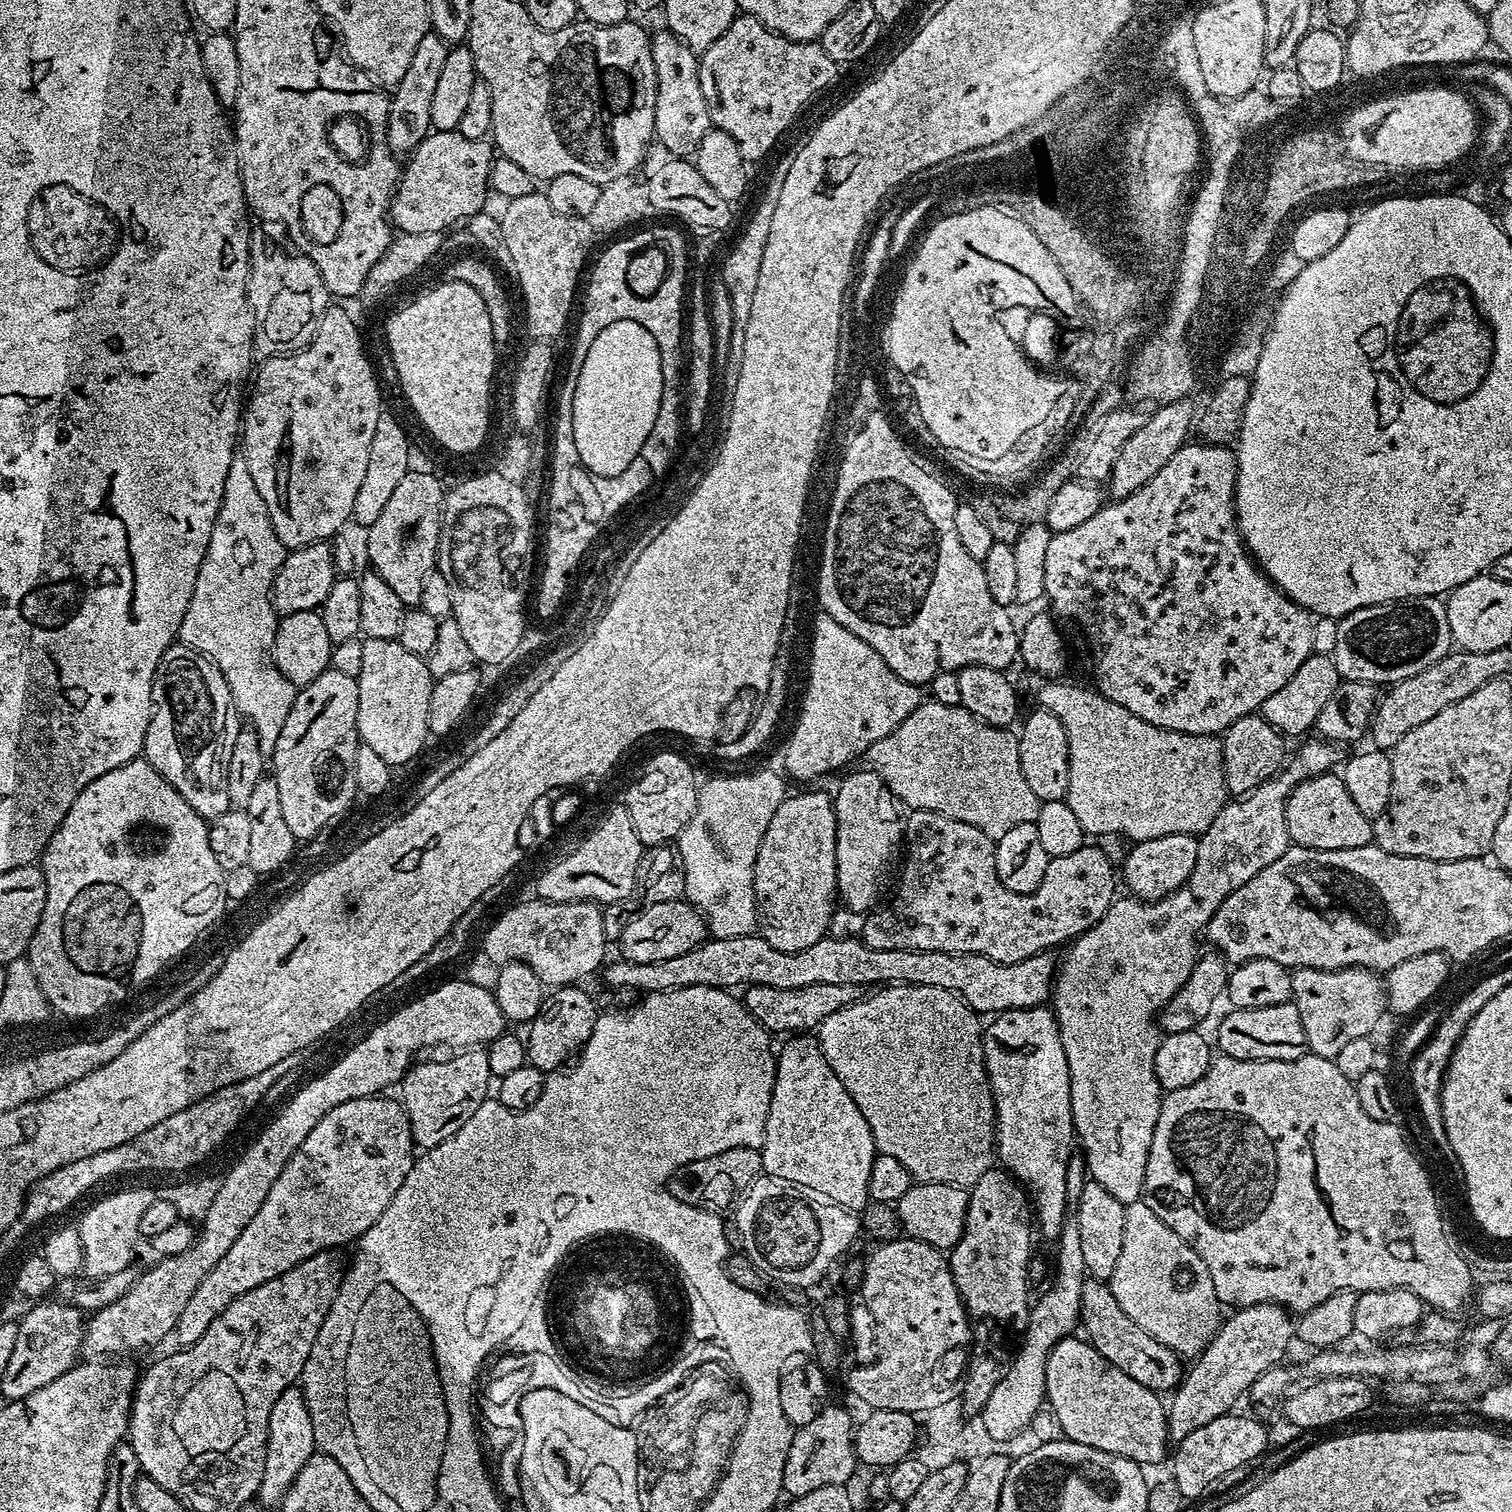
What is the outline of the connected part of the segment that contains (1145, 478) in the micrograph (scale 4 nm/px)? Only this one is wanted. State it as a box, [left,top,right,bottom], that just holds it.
[1106,398,1194,498]

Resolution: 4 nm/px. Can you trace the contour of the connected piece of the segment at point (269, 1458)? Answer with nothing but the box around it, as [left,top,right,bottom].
[258,1386,316,1506]

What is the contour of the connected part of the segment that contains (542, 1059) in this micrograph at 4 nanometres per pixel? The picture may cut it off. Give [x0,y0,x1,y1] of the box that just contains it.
[526,986,598,1074]

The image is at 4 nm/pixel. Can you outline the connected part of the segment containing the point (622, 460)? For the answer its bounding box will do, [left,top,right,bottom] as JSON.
[572,320,666,476]

